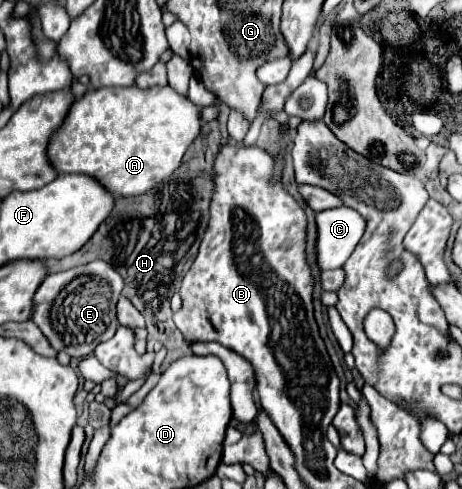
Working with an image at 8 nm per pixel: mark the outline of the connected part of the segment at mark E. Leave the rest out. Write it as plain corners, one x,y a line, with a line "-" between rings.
91,261
87,265
53,273
43,281
41,289
37,289
33,321
49,339
53,349
65,351
77,359
87,357
101,341
111,339
113,333
119,329
115,305
123,287
123,277
107,261

